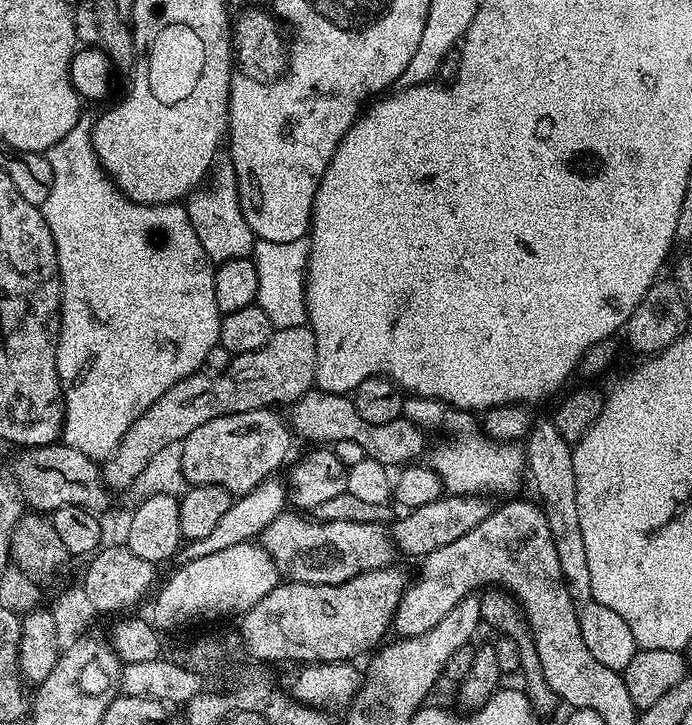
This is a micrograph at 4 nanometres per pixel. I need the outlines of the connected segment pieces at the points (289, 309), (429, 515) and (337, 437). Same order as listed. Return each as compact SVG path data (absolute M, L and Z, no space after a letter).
M307 239L298 242L266 242L256 240L251 259L256 262L258 270L258 294L256 303L262 310L266 310L266 318L270 318L273 329L284 327L298 327L303 325L308 319L308 309L304 307L304 277L308 267L308 245Z
M445 494L439 500L426 502L426 506L418 506L411 509L404 517L393 519L390 525L392 543L396 545L401 553L408 556L423 558L434 550L442 550L442 546L447 546L449 542L462 538L462 534L470 534L478 522L482 522L494 510L491 499L483 495L475 496L453 496Z
M311 390L304 396L298 398L290 405L292 420L290 416L290 427L297 437L304 440L313 440L311 443L316 446L331 446L349 440L362 446L367 459L378 462L385 466L400 464L407 466L419 461L424 452L425 429L419 424L406 419L398 419L394 422L366 422L358 410L354 410L354 402L347 395L339 396L333 392L321 392Z

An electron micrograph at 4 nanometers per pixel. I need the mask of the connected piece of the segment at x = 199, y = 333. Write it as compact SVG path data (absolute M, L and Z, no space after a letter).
M88 114L81 115L80 121L74 126L74 130L70 130L70 134L66 134L66 138L62 138L58 142L54 142L54 146L49 148L46 155L50 162L50 170L54 174L54 182L50 186L50 198L46 198L46 202L42 206L44 221L46 226L50 226L50 234L54 238L54 246L58 254L58 266L60 267L60 310L58 313L58 335L56 338L56 369L58 370L58 378L60 379L60 395L64 398L64 430L62 433L63 443L69 444L72 448L82 450L82 454L86 454L91 460L104 462L109 456L116 451L122 442L123 435L136 419L139 418L148 407L154 405L158 398L174 386L176 382L181 382L184 378L190 375L199 373L206 364L206 354L209 349L220 342L220 322L222 313L218 310L218 298L214 295L214 278L216 277L217 265L206 254L206 250L202 250L202 242L198 242L198 234L194 234L194 226L190 226L190 218L188 217L188 209L183 203L175 204L139 204L134 202L128 196L123 196L119 188L108 179L108 175L104 173L104 168L98 162L98 158L94 154L94 146L92 145L92 125L93 117Z

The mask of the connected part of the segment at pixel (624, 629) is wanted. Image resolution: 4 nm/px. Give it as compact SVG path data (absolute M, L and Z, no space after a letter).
M544 418L544 420L537 419L529 429L524 440L524 449L526 468L529 477L532 476L539 496L537 499L543 513L546 514L551 537L554 538L554 548L557 551L558 562L561 563L567 593L575 604L582 640L598 662L621 673L638 650L636 639L630 631L630 626L620 614L592 598L590 564L587 561L582 528L579 525L573 447L562 438L562 434L558 433L558 428L554 426L552 420Z

